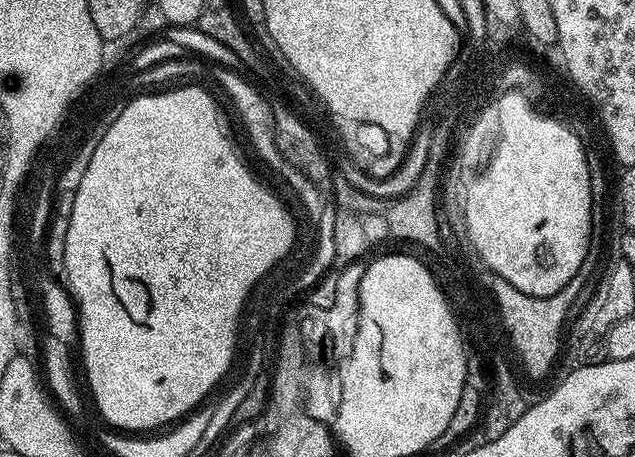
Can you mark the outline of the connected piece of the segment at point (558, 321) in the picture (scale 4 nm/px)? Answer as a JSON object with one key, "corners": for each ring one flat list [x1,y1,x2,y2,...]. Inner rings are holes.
{"corners":[[574,274,574,277,576,280,570,278,570,282,566,282,566,286,558,290,558,294,549,296,522,294,522,290,510,286,510,282,506,282,502,277,496,280,496,296,500,296,500,308,504,308,504,320,508,320,508,329,512,336,515,336,516,348,523,355,523,360,527,361,527,367,531,369,531,373,539,373,543,378,549,375,552,363,560,352,560,344,562,348,566,321,573,311,572,303,576,299,579,301,585,291,580,287,580,280,584,280,584,276],[568,311,570,311,569,316],[564,319,566,319,565,324]]}

